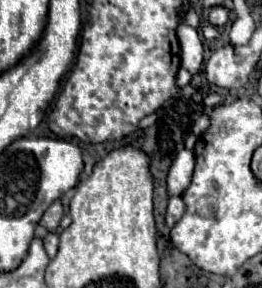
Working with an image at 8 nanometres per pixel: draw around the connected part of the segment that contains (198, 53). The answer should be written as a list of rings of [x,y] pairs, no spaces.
[[[183,24],[183,32],[179,32],[177,36],[181,44],[181,66],[193,74],[203,62],[203,44],[199,40],[199,34],[195,28]]]

